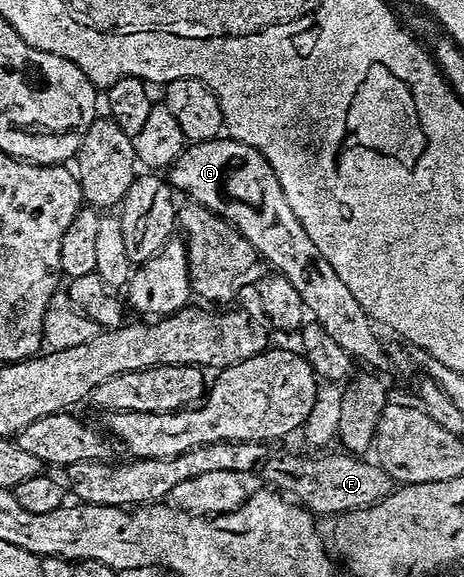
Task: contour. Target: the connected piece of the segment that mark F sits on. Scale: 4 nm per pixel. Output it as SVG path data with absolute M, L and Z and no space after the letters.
M345 452L324 456L304 456L302 454L278 454L267 457L261 463L260 471L271 487L293 496L311 514L337 516L350 510L363 510L387 498L396 488L393 478L377 462L349 455Z

